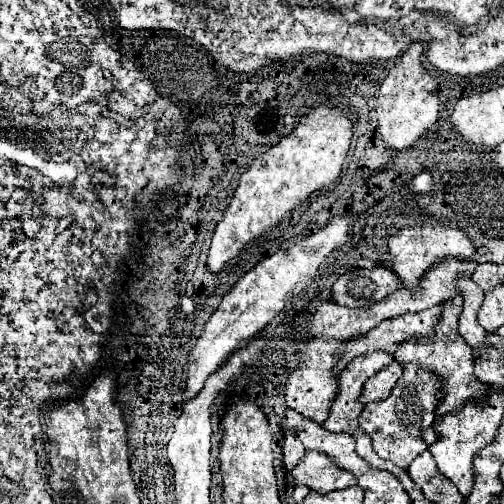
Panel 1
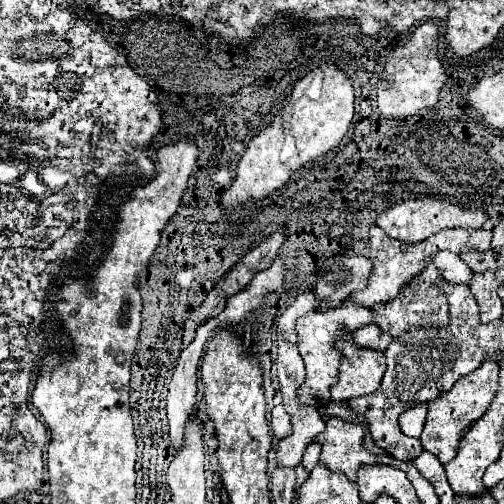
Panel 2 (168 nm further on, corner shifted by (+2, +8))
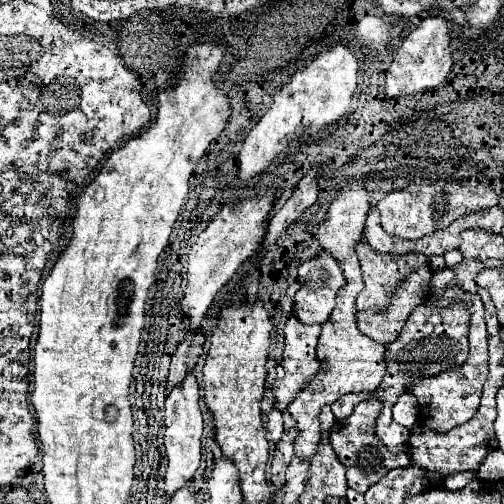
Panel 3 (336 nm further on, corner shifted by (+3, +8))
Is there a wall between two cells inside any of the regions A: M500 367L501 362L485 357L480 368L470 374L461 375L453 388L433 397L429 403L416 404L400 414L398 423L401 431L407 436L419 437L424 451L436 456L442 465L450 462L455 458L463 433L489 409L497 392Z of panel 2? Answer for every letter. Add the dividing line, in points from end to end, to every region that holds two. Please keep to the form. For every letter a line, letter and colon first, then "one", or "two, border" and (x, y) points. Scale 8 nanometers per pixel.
A: two, border (427, 403), (426, 416), (419, 436)

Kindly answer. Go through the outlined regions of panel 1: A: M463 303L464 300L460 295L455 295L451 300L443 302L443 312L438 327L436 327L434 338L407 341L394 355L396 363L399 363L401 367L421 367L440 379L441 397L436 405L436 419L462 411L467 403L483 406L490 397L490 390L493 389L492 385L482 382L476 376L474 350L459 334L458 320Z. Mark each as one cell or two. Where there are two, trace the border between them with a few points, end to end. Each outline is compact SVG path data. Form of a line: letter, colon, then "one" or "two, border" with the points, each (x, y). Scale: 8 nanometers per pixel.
A: one

